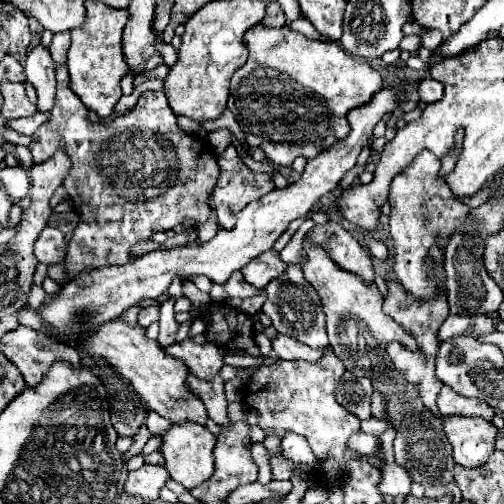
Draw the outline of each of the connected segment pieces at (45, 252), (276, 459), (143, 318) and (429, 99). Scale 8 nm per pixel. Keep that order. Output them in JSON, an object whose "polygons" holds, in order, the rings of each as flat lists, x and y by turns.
{"polygons":[[[46,227,34,245,34,255,44,265,58,265,66,259,66,249,64,233,56,227]],[[270,455,270,465,272,465,272,477,274,480,290,479,295,470,294,463,282,455]],[[144,307,144,309,140,309,140,315,138,315,138,325,140,327,148,327,154,321,158,321,158,307]],[[422,79,420,81,420,97,426,103,434,103,440,101,440,97,444,95,444,87,440,85,440,81,434,79]]]}

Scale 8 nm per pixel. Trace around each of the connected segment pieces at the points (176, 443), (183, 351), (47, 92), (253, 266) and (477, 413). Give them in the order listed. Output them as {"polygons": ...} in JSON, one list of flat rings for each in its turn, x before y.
{"polygons":[[[184,423,184,425,172,425,164,433,164,447,162,455,166,459,166,469,174,481,178,481,184,489,194,489,196,485,208,481,208,477,214,473,214,457,212,449,216,445,216,437,202,425,196,423]],[[204,337,184,339,182,343,168,345,166,353,182,359,190,367,190,373,200,379,212,379,224,367,224,351]],[[42,45,32,47,26,55,26,81,36,89,36,107,40,113,46,113,54,105,56,97,56,77,54,77,54,63,50,51]],[[268,251,262,253,260,257,252,259,244,269,240,269,244,273,244,279,248,283,252,283,258,289,264,289,272,279,280,277,284,273,288,265,280,259,278,251]],[[444,385,438,395,438,411,442,417,452,417,452,415,468,415,468,417,482,417,486,421,492,421,494,409,490,405,484,405,484,401,460,397,454,389,448,389]]]}

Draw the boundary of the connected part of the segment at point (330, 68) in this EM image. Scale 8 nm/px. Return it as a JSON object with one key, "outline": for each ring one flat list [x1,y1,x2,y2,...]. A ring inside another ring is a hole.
{"outline":[[258,23,246,33,246,43,250,55,246,65,236,69,236,73,232,75,228,109,236,115,236,121,244,131,246,143,250,147,262,147,266,159,274,165,288,167,298,155,312,159,320,151,330,149,336,143,336,139,342,141,350,133,348,111,366,105,382,89,382,75,376,69,372,69,368,61,354,59,352,55,344,53,344,49,334,41,330,43,310,39,288,27,272,29],[328,127,336,137,328,137]]}

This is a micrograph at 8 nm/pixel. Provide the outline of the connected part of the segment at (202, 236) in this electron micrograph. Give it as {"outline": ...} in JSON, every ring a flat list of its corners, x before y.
{"outline":[[212,211,210,217,208,217,208,221,204,221,202,225,198,225,198,239,202,243,206,243,208,239,212,239,218,233,218,229,220,229,220,225,218,225,218,219,216,219,216,211]]}

